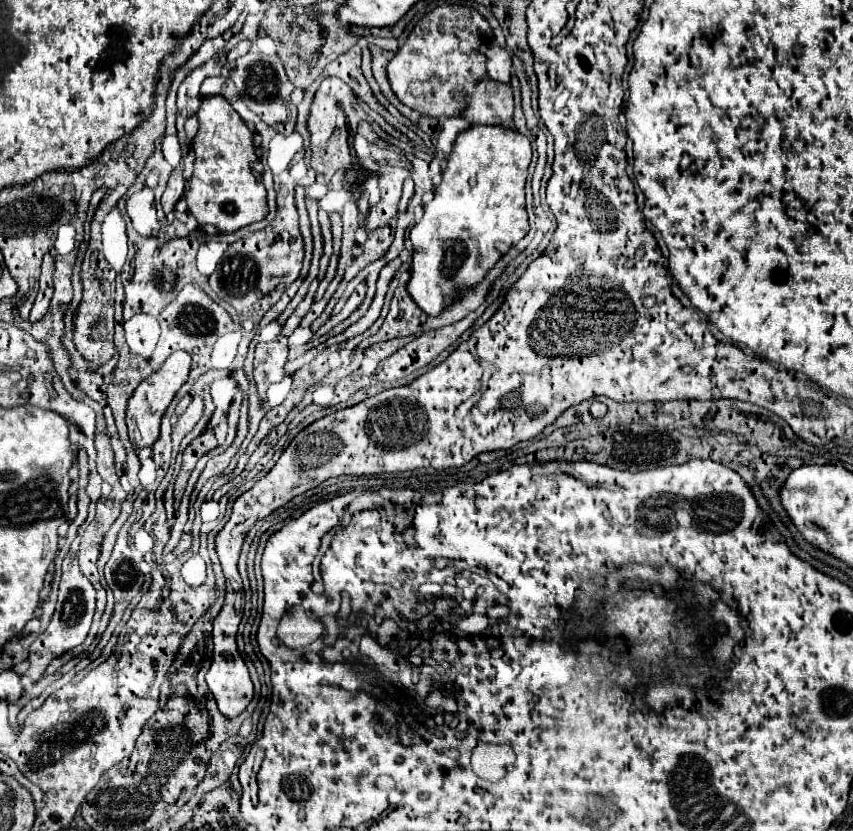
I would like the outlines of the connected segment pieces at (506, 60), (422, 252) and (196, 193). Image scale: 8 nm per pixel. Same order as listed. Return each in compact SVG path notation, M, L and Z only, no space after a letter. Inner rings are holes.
M491 47L489 49L489 61L487 61L487 73L493 81L501 81L501 83L509 83L511 75L513 75L513 63L511 63L511 55L507 49L501 47Z
M471 125L457 135L447 159L447 169L443 171L443 181L435 189L433 201L425 205L421 221L415 223L409 235L413 243L413 271L407 289L413 301L427 315L439 315L441 309L449 305L457 289L481 283L485 273L503 257L503 253L527 235L529 223L525 211L525 179L531 157L533 151L529 139L519 131L501 125Z
M205 97L197 111L199 131L193 139L195 169L185 195L189 211L199 225L217 225L223 233L233 233L255 221L267 217L265 185L253 175L251 163L257 161L253 131L247 129L239 113L225 101L225 97Z

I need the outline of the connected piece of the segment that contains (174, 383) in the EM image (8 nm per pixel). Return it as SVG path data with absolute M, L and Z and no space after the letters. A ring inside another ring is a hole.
M175 351L173 355L167 357L167 361L161 365L157 373L147 377L133 393L127 405L127 427L129 427L129 441L141 449L141 447L151 447L159 439L159 427L161 419L165 415L165 409L181 389L181 385L187 381L191 371L191 355L185 351Z

